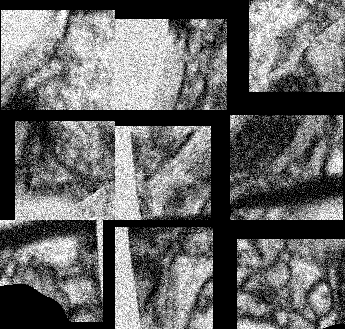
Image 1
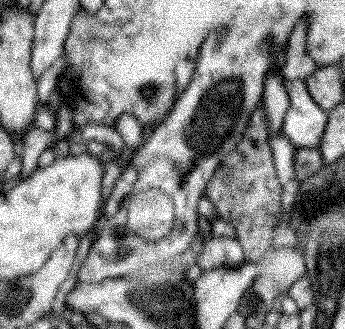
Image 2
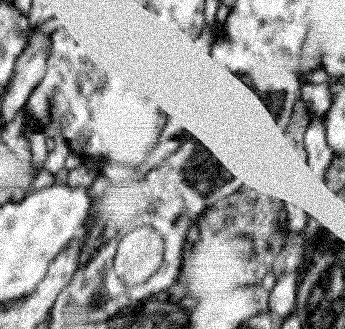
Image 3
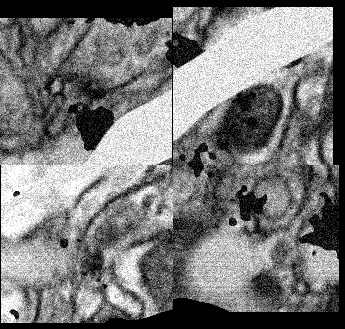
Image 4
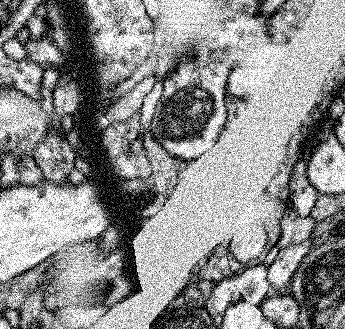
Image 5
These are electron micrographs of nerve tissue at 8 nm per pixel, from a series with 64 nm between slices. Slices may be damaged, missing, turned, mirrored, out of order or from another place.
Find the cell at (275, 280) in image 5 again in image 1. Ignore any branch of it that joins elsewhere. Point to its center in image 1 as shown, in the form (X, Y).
(307, 273)

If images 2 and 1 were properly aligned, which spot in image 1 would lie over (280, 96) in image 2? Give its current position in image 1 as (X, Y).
(332, 129)

